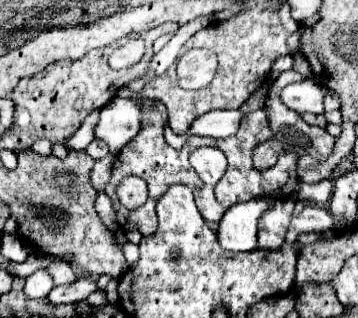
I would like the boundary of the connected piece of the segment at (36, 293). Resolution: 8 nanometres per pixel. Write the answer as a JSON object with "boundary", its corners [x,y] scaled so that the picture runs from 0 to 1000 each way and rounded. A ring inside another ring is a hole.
{"boundary":[[[106,849],[73,874],[67,918],[78,937],[128,937],[145,906],[151,906],[151,893],[145,893],[140,862],[128,849]]]}

